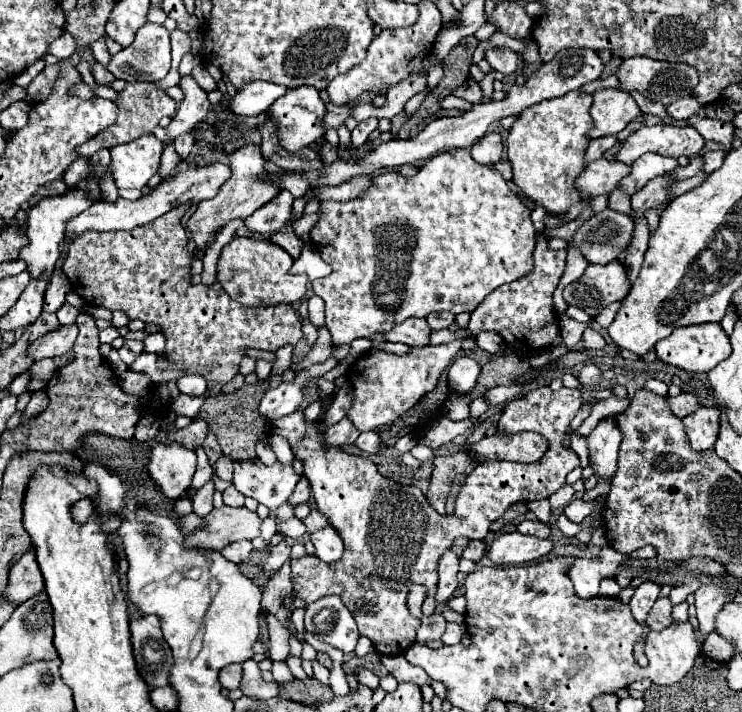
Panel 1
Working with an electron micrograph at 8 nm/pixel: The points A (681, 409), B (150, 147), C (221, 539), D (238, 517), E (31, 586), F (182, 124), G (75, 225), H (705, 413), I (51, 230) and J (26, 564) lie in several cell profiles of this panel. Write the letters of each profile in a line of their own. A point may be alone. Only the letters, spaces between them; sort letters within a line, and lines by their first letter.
A
B
C D
E J
F
G
H
I

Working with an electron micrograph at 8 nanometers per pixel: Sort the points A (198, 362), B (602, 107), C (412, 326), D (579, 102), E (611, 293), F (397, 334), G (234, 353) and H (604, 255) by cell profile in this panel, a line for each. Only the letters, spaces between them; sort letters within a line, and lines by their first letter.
A G
B
C F
D
E
H

